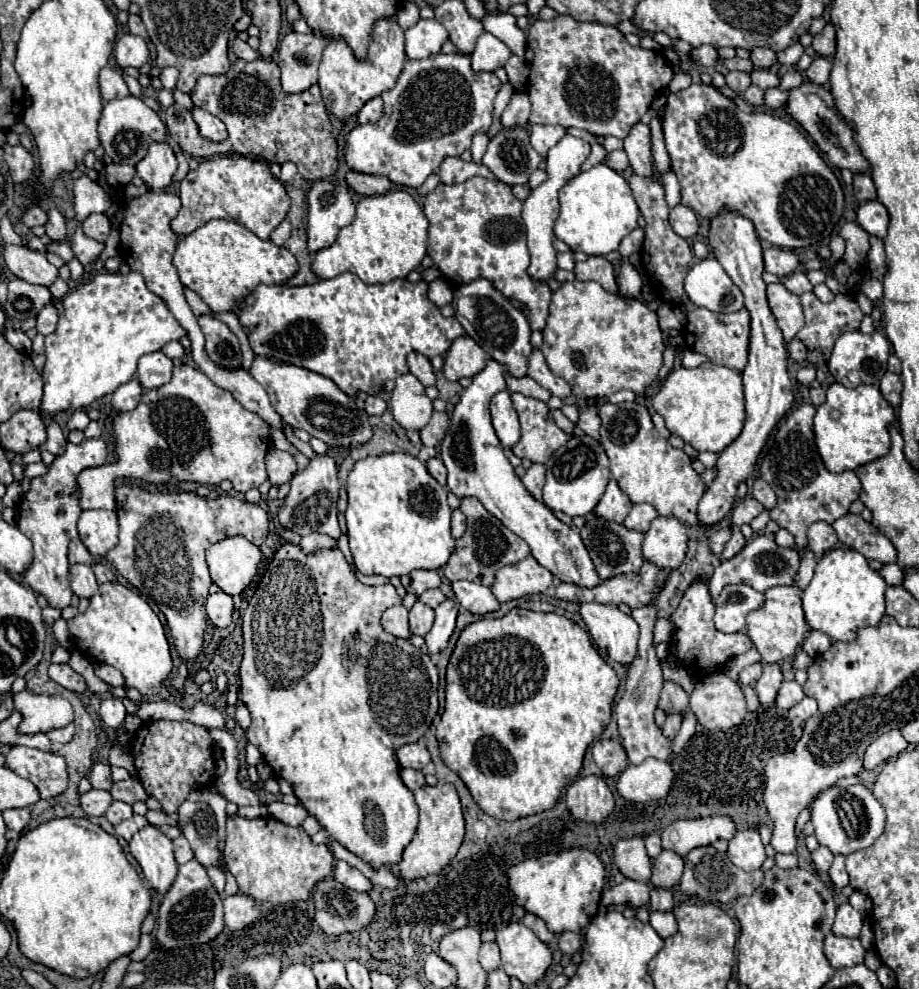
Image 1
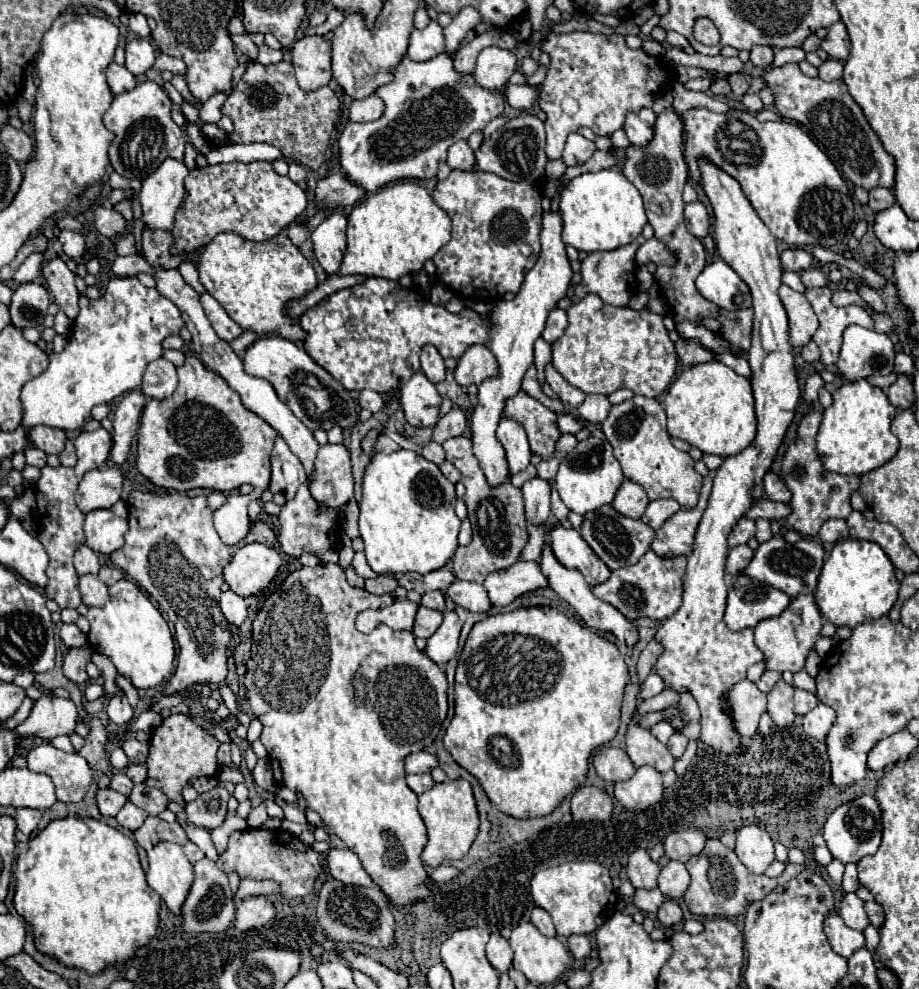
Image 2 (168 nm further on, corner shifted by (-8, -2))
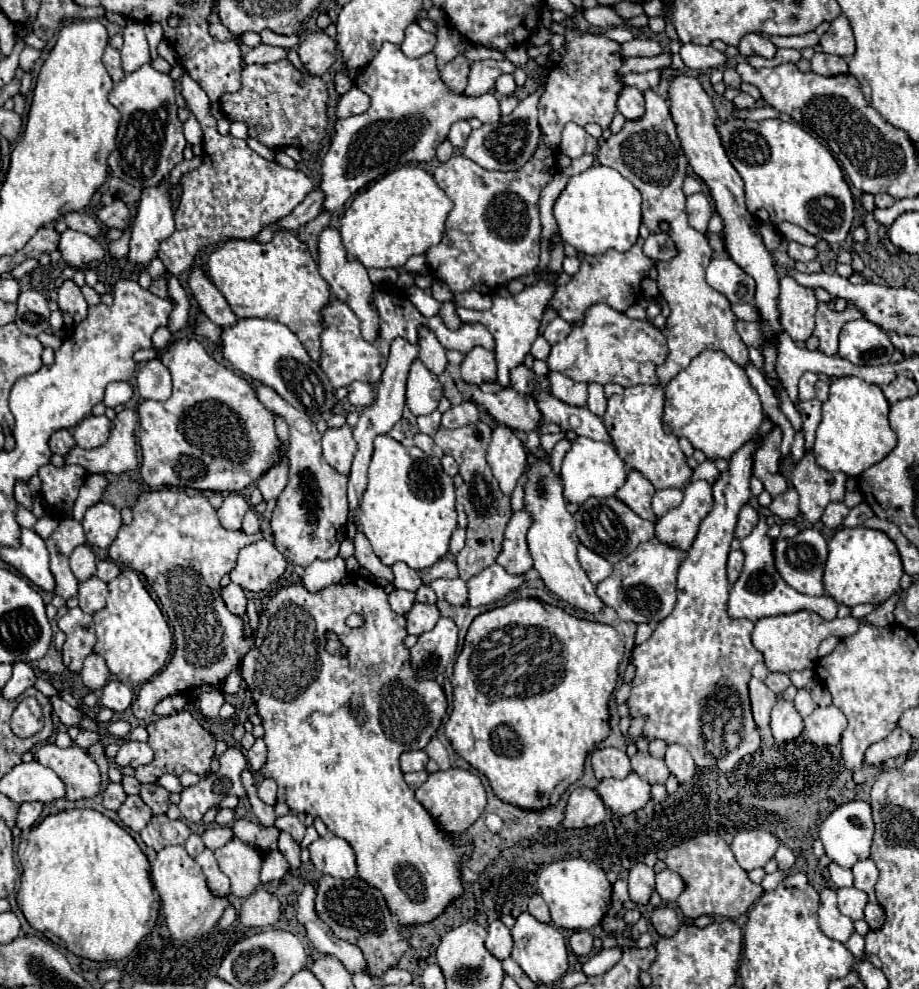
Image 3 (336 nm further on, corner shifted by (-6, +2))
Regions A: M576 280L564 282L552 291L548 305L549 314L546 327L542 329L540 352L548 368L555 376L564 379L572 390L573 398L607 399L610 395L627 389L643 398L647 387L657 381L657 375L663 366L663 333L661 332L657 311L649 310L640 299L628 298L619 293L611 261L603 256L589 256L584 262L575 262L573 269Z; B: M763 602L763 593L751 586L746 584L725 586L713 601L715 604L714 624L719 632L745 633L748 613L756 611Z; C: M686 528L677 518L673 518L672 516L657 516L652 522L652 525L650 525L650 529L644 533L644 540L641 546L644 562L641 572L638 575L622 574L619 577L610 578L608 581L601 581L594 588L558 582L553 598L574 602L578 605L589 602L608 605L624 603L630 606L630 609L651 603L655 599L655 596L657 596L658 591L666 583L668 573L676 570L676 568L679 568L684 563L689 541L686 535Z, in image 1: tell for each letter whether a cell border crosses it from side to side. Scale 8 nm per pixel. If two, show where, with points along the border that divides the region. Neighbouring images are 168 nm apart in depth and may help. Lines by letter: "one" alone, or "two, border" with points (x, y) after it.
A: two, border (576, 280), (597, 281), (608, 291), (618, 293)
B: one
C: two, border (644, 561), (649, 561), (667, 573)

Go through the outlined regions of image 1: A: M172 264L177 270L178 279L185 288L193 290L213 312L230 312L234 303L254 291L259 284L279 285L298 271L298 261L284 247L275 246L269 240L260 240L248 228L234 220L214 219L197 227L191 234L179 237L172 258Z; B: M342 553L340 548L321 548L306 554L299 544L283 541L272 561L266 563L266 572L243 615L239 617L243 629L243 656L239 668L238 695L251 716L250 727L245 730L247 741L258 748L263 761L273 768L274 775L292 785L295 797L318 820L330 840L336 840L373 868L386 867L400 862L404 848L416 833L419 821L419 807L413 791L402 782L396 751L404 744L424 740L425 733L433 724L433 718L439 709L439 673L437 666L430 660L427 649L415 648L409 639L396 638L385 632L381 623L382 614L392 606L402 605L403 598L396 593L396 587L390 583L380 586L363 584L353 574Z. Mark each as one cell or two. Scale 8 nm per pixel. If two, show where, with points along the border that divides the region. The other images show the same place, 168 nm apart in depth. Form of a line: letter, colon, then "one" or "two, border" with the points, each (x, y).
A: one
B: one

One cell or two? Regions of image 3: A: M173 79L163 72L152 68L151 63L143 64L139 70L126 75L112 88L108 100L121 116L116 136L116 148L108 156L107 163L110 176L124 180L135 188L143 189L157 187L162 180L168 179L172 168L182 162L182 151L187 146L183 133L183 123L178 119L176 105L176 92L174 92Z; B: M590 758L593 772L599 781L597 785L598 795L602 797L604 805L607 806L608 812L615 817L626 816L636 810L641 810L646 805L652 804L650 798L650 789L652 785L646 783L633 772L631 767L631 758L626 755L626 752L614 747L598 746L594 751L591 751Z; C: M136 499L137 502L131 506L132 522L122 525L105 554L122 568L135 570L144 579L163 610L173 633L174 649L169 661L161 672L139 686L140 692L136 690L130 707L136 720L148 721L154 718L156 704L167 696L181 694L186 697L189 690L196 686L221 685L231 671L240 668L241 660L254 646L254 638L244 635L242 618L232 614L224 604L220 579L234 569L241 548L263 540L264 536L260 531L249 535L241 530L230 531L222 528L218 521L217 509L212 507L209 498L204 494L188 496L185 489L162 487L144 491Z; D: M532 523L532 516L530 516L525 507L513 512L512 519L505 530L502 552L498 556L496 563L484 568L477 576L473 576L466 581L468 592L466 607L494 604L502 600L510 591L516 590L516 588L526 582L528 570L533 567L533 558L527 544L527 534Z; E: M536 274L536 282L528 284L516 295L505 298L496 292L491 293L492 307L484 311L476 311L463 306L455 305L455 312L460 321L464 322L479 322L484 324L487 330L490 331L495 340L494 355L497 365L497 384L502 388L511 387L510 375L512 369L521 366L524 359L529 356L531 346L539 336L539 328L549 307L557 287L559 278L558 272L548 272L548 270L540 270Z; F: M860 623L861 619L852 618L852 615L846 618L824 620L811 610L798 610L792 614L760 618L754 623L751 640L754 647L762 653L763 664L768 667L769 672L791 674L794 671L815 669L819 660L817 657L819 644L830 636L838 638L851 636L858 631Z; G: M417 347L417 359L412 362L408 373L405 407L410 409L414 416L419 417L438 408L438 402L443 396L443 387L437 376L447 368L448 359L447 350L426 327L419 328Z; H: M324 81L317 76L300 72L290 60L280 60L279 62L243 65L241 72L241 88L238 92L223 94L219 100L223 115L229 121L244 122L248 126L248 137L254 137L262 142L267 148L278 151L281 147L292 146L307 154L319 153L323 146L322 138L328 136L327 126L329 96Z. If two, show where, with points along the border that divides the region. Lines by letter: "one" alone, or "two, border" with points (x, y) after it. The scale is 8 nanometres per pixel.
A: one
B: two, border (632, 772), (630, 771), (621, 778), (609, 777), (599, 781)
C: one
D: two, border (496, 563), (499, 563), (511, 573), (527, 574)
E: one
F: one
G: two, border (417, 359), (427, 367), (436, 376)
H: one

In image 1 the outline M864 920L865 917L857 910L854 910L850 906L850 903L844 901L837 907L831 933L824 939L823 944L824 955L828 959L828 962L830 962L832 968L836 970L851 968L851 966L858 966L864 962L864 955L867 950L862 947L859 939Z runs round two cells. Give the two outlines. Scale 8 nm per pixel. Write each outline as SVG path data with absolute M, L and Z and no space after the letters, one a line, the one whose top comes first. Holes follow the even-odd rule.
M844 901L837 907L831 934L845 938L859 938L864 920L863 915Z
M828 934L823 944L824 955L832 968L851 968L864 962L866 951L859 938L845 938Z

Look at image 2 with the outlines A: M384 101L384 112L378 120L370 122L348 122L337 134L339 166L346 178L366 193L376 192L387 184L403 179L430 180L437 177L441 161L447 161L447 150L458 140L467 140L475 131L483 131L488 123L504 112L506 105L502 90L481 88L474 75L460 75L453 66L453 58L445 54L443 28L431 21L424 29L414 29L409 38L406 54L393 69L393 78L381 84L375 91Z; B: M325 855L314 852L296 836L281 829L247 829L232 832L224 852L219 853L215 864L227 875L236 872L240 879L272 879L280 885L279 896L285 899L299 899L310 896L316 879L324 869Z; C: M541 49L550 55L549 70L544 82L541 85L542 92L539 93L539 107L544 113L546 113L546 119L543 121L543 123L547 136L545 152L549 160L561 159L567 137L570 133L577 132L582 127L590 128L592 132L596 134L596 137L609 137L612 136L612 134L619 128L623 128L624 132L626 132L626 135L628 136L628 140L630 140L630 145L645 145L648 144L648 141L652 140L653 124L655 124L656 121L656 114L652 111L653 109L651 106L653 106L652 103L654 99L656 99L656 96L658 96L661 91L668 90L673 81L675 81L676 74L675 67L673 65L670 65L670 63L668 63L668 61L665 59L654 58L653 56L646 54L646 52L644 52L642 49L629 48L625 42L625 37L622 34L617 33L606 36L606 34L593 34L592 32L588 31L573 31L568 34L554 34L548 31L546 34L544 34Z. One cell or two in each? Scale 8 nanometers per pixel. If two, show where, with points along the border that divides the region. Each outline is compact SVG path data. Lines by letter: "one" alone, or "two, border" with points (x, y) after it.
A: two, border (444, 53), (442, 52), (423, 61), (415, 61), (405, 55)
B: one
C: two, border (650, 107), (645, 106), (635, 112), (631, 111), (624, 118), (623, 127)

